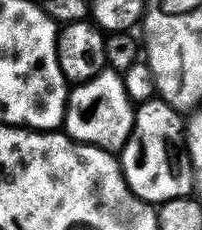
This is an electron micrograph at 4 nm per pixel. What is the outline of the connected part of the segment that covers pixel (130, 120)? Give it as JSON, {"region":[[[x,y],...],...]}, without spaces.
{"region":[[[108,68],[91,82],[83,82],[71,89],[64,130],[73,142],[95,146],[101,150],[121,152],[134,131],[135,113],[136,106],[128,96],[123,75],[115,74]]]}

